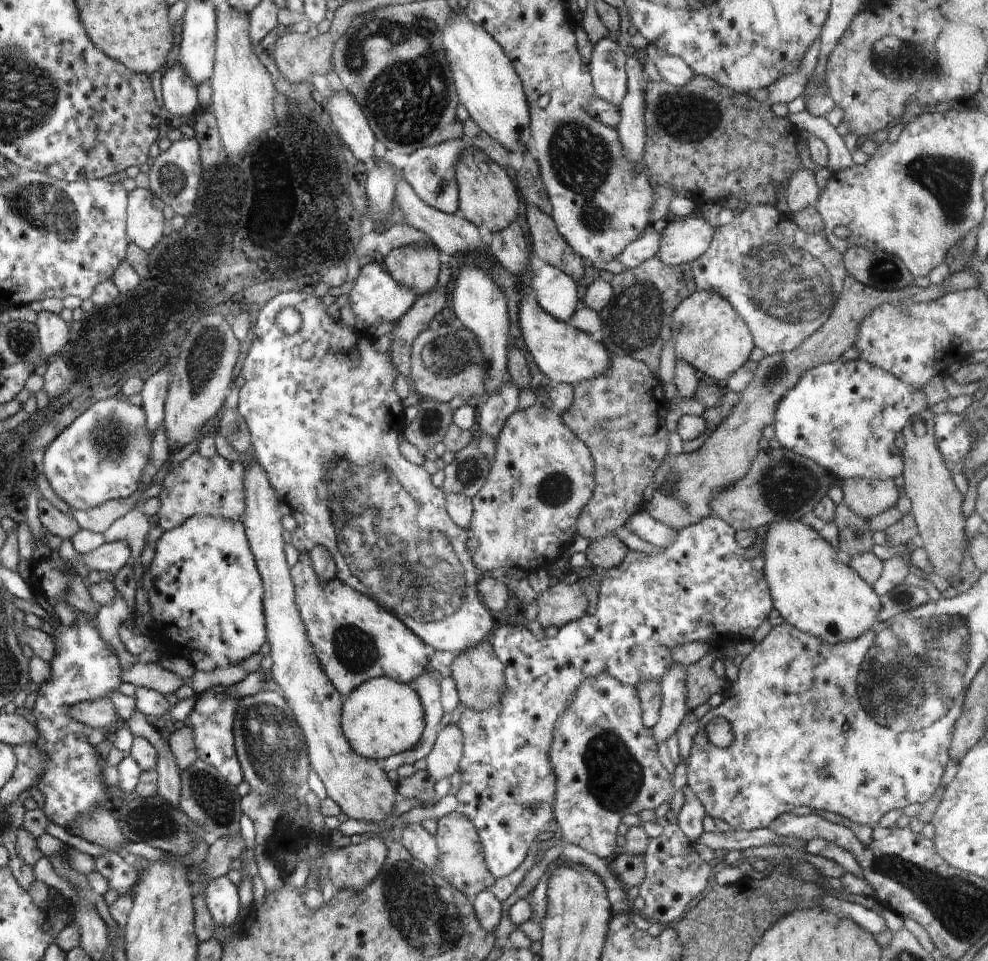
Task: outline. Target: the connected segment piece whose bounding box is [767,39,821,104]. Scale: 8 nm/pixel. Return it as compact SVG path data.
M816 39L806 51L801 65L795 73L779 78L770 86L767 86L769 92L768 100L772 104L779 102L788 104L788 102L792 102L798 96L803 96L804 92L806 92L805 86L816 68L820 49L820 41Z

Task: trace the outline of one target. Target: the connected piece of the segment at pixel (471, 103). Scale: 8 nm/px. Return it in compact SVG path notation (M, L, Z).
M456 16L447 23L443 30L443 45L453 74L453 81L459 96L460 104L466 107L469 117L492 140L499 142L510 152L527 152L527 144L531 140L530 109L526 102L524 89L512 62L506 56L505 50L481 26L475 25L470 19Z

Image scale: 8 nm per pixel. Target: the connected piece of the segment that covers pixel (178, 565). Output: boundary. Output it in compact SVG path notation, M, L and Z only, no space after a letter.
M194 515L187 518L180 526L164 531L157 540L154 558L152 558L148 569L143 572L142 582L143 588L146 594L148 594L150 618L153 618L153 621L150 622L148 635L160 647L162 655L178 655L178 658L185 658L191 665L194 665L196 671L210 673L216 669L240 664L240 662L246 660L252 654L258 653L258 650L267 641L263 607L263 582L258 572L242 520L233 521L224 518L222 515L215 517L210 515Z

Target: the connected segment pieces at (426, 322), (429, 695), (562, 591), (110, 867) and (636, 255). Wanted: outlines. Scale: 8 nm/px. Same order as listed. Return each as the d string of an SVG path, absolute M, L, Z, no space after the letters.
M446 287L420 295L391 330L389 357L397 374L402 374L407 380L409 380L411 346L414 339L421 332L435 326L433 318L444 308L448 300L446 296Z
M431 666L426 667L422 674L414 679L414 684L418 686L415 691L418 693L424 709L424 730L420 742L414 748L385 758L384 772L386 773L397 770L403 764L414 764L421 758L426 758L442 729L440 722L442 722L444 712L441 703L441 688L432 677L433 671L434 668Z
M579 579L573 584L561 582L552 584L537 596L539 606L537 620L544 629L546 627L559 629L586 614L589 598L583 587L583 580Z
M107 851L93 859L95 871L106 878L109 889L116 890L120 897L132 895L140 878L140 870L137 866L126 863L123 855L112 851Z
M663 223L642 233L640 237L626 246L617 256L618 262L624 264L628 270L631 270L648 260L652 260L658 250L662 231Z

